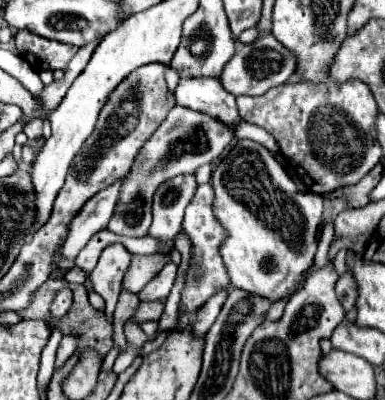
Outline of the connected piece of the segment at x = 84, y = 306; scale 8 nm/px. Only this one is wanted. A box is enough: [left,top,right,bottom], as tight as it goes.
[56,285,112,355]

